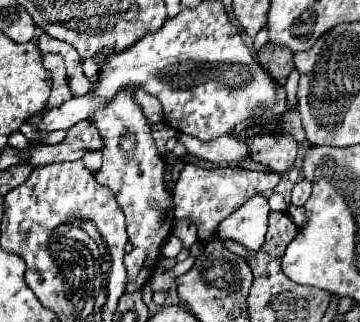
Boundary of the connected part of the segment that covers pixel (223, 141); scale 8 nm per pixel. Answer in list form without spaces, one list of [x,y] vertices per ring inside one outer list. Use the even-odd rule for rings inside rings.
[[[180,133],[178,141],[186,147],[186,151],[190,155],[194,155],[198,159],[214,161],[214,163],[238,163],[238,159],[248,157],[248,147],[230,135],[222,135],[218,139],[204,143],[192,135]]]

